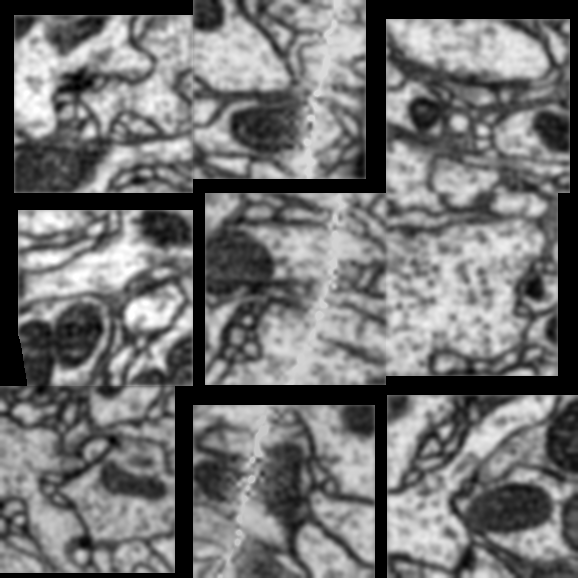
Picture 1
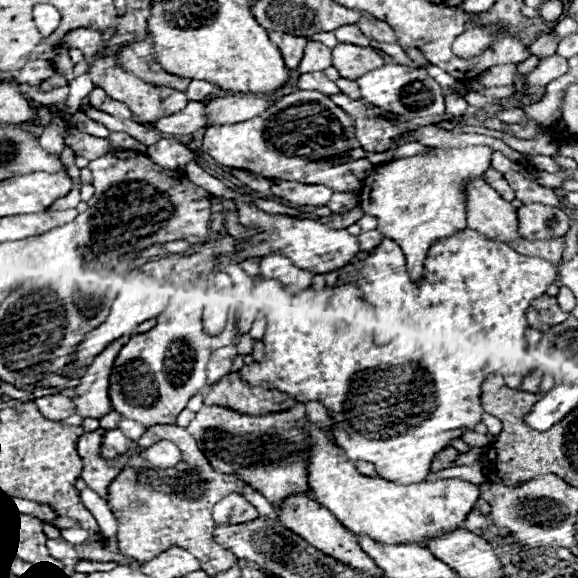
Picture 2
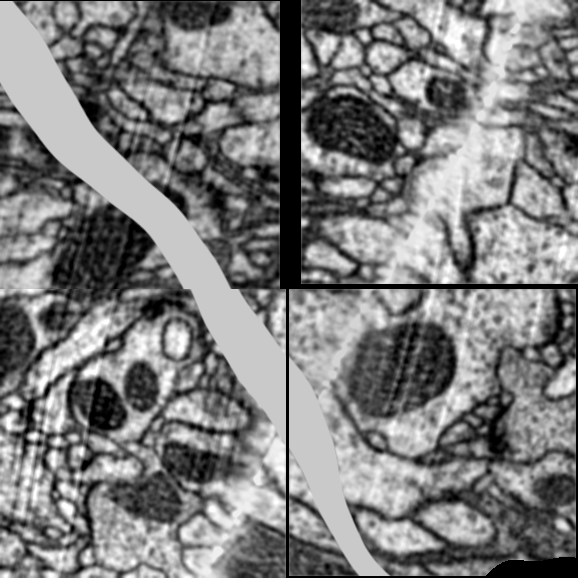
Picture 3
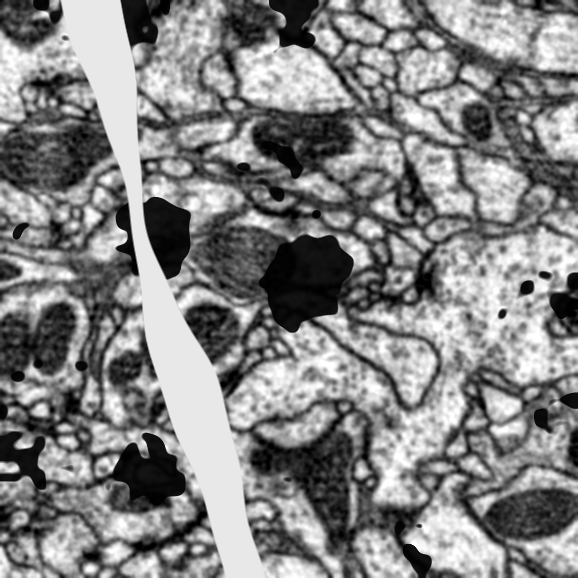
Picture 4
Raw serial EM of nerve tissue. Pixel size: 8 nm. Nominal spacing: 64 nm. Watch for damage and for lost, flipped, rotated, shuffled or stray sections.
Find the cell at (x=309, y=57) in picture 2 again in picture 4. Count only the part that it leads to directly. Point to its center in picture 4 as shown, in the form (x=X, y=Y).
(x=375, y=57)

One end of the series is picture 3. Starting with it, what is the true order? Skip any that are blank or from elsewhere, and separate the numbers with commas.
3, 2, 1, 4

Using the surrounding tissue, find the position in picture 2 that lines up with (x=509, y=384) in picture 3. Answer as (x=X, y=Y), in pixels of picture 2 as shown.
(x=498, y=414)

